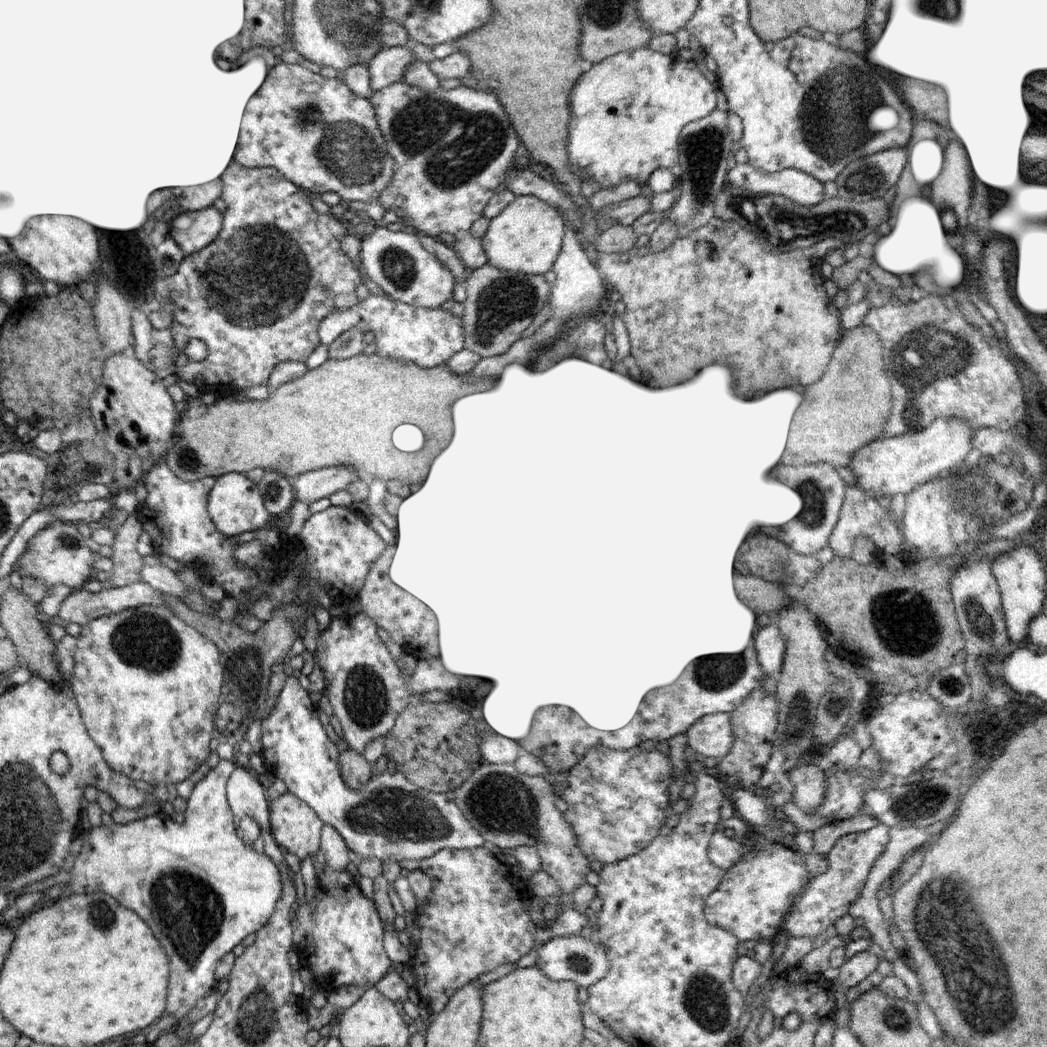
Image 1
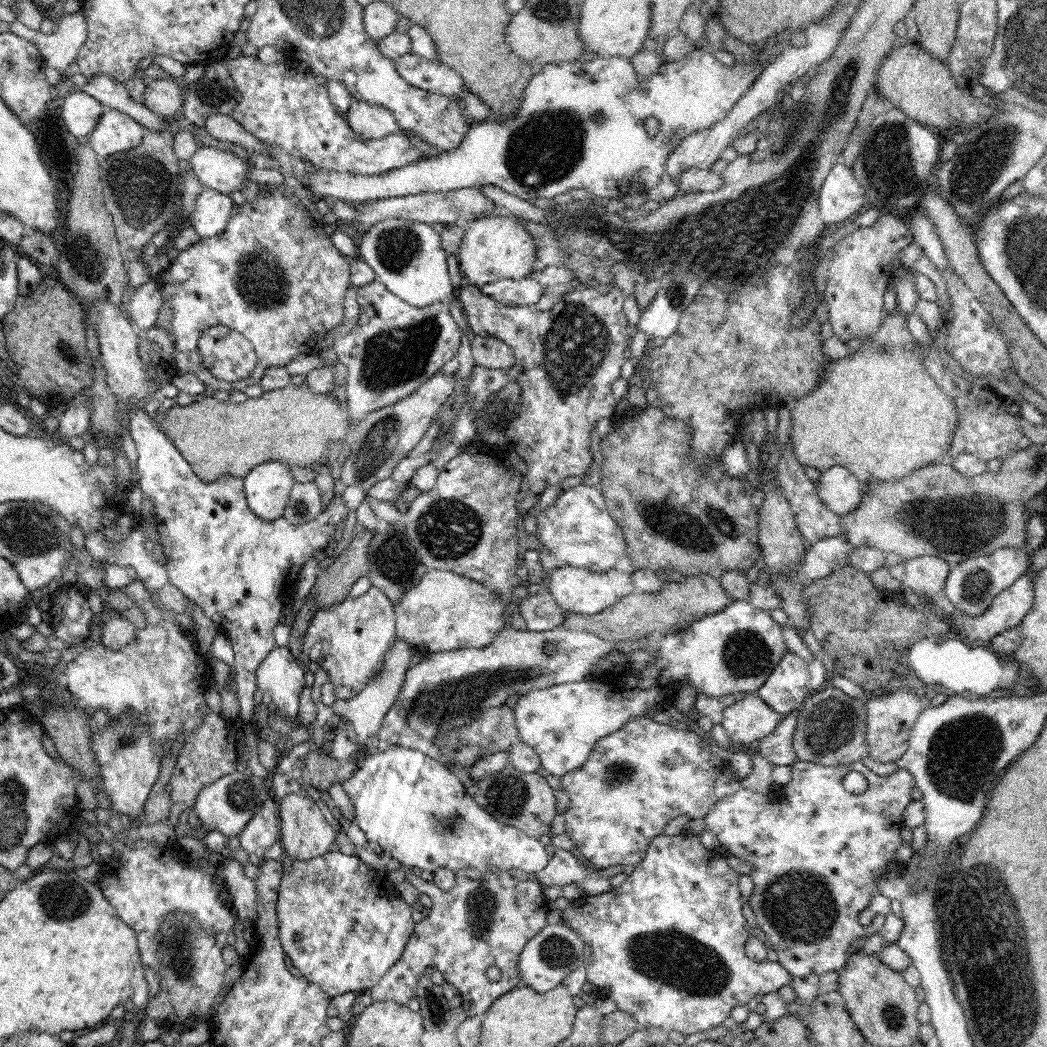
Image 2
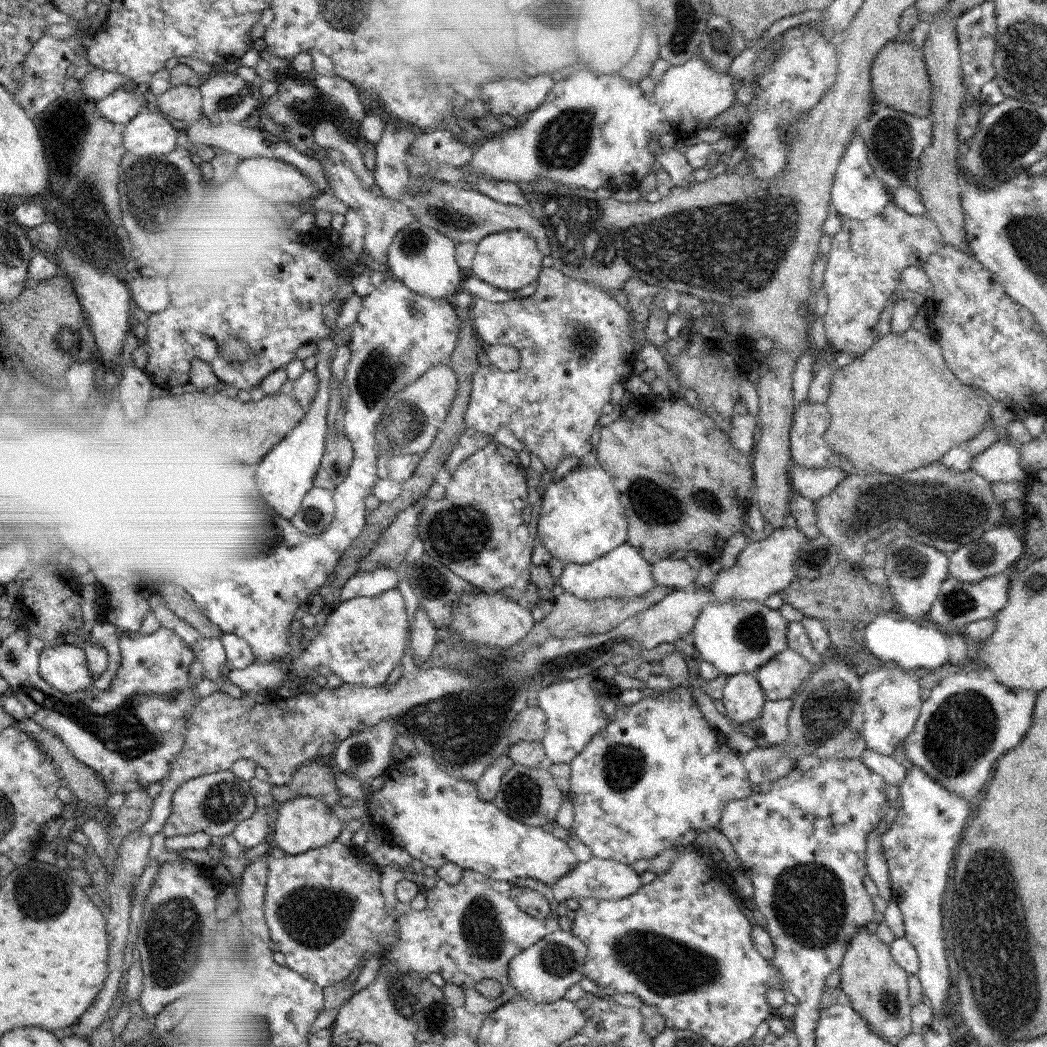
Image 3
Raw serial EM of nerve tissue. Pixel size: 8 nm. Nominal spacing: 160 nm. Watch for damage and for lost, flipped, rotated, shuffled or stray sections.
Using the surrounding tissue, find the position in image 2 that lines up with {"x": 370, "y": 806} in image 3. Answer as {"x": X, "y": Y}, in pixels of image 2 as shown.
{"x": 362, "y": 805}

